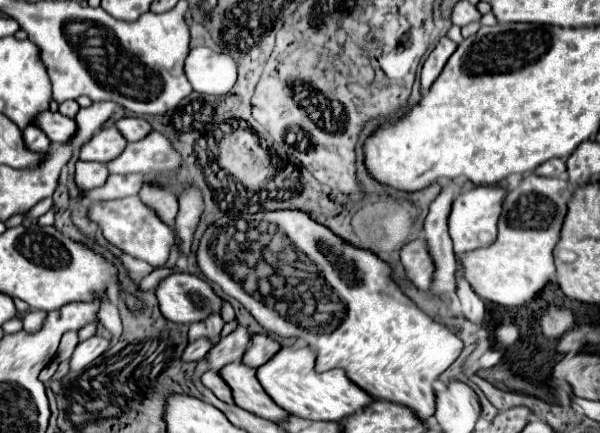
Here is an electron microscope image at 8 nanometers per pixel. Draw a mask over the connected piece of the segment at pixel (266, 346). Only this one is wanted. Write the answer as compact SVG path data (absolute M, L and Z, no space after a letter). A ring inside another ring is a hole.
M252 334L250 346L244 352L242 362L246 366L260 368L262 364L266 364L276 354L276 350L280 350L280 344L276 340L272 340L268 334Z

